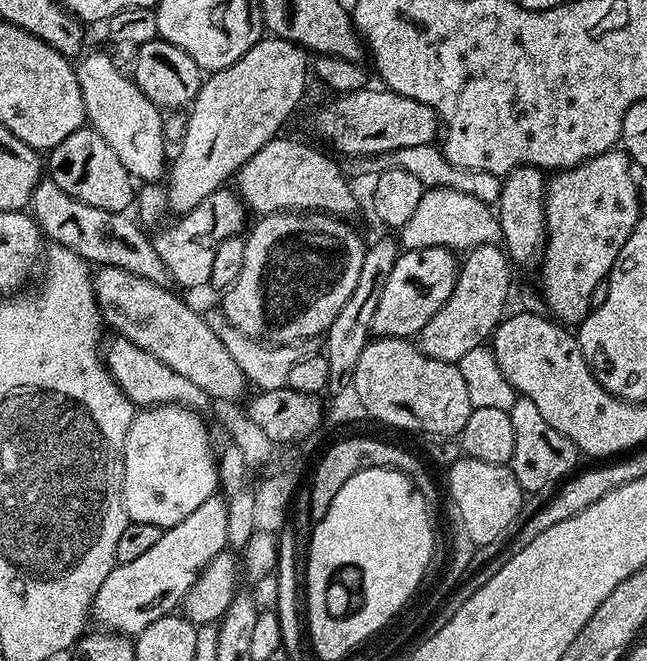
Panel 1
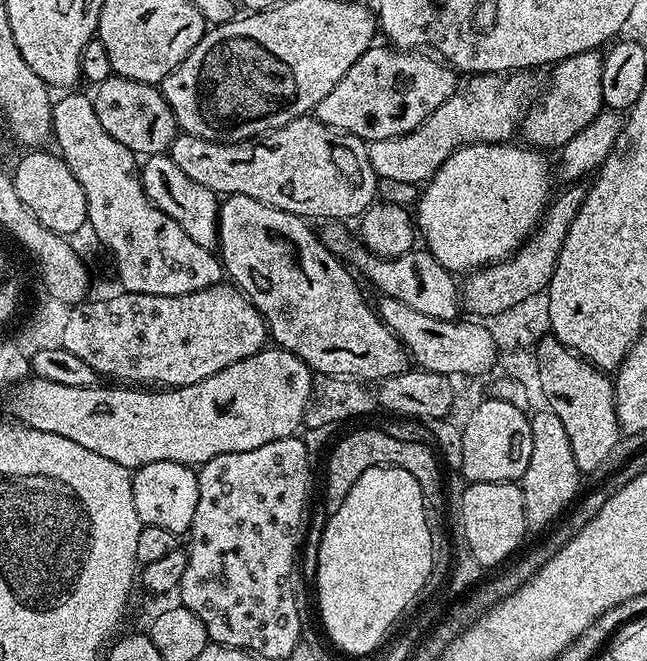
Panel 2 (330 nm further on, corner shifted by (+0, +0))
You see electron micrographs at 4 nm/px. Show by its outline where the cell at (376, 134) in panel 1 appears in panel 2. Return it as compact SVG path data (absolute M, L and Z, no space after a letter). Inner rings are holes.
M312 114L300 116L286 122L286 126L237 144L219 144L206 138L180 134L171 144L170 155L182 174L194 178L194 182L206 186L214 193L254 198L258 202L266 202L266 206L292 212L295 216L325 216L323 219L328 222L348 222L351 216L363 216L364 211L372 207L377 199L378 177L374 166L370 166L366 141L349 132L339 132Z

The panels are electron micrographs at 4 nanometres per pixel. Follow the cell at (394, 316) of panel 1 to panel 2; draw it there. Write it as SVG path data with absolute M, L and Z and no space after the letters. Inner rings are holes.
M572 182L565 188L568 189L549 203L531 236L511 256L494 264L485 264L483 268L475 269L463 277L462 304L467 311L469 308L470 311L477 312L480 315L477 317L480 318L496 315L517 306L518 302L522 302L528 295L547 289L556 269L558 254L566 242L570 222L574 222L588 193L588 184L584 182Z

